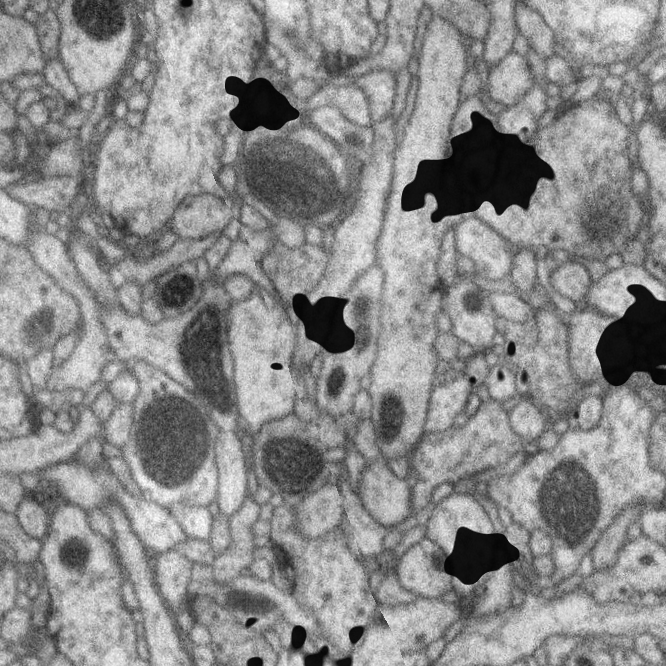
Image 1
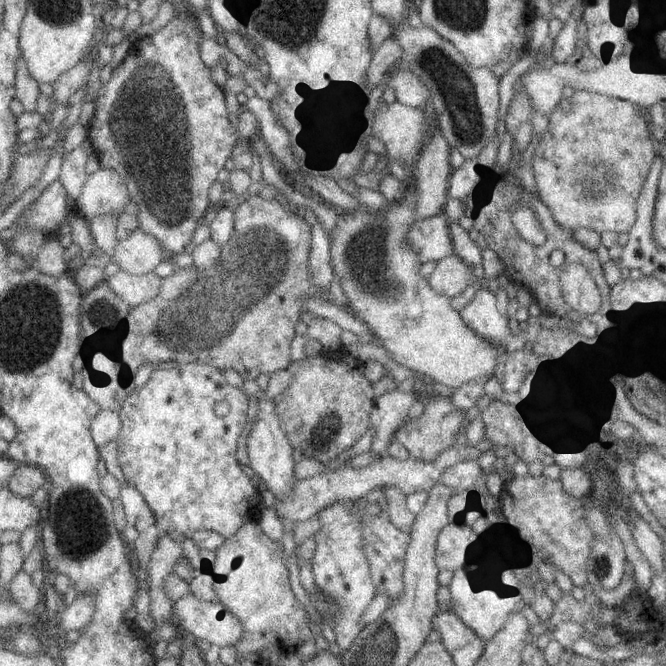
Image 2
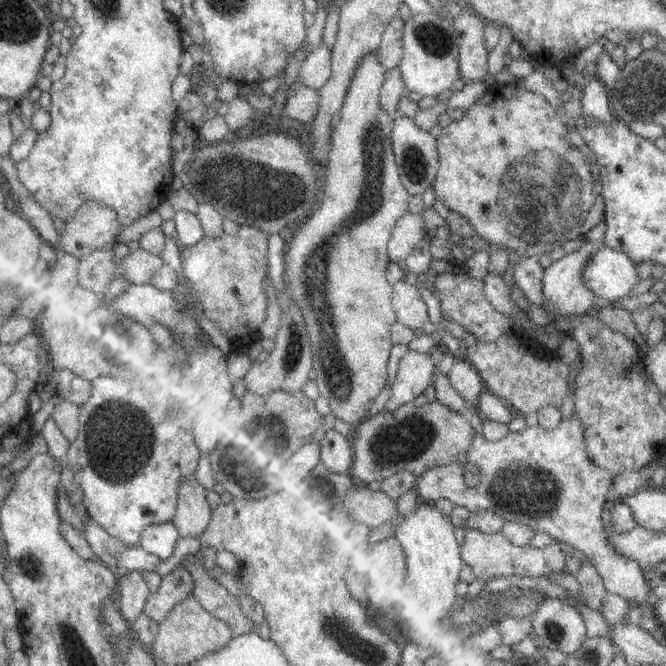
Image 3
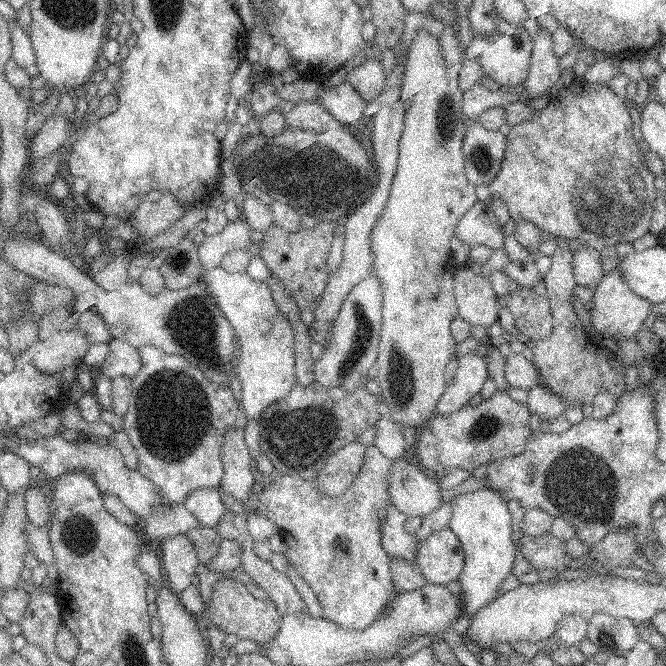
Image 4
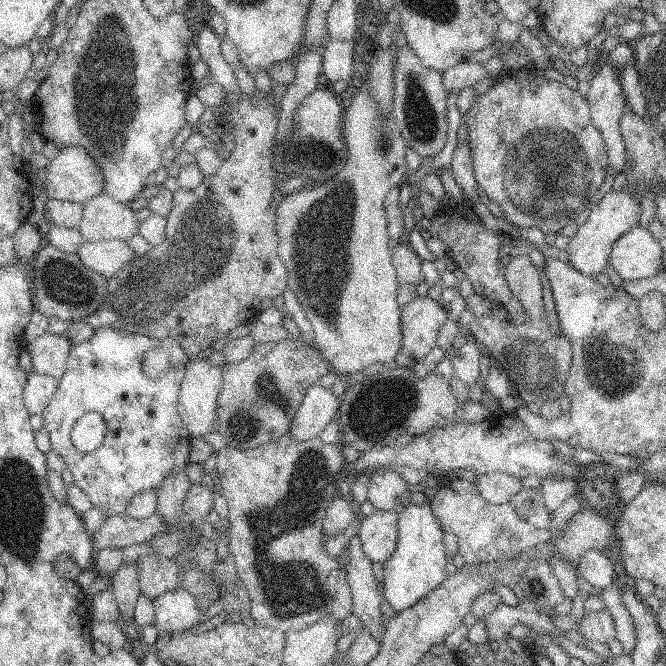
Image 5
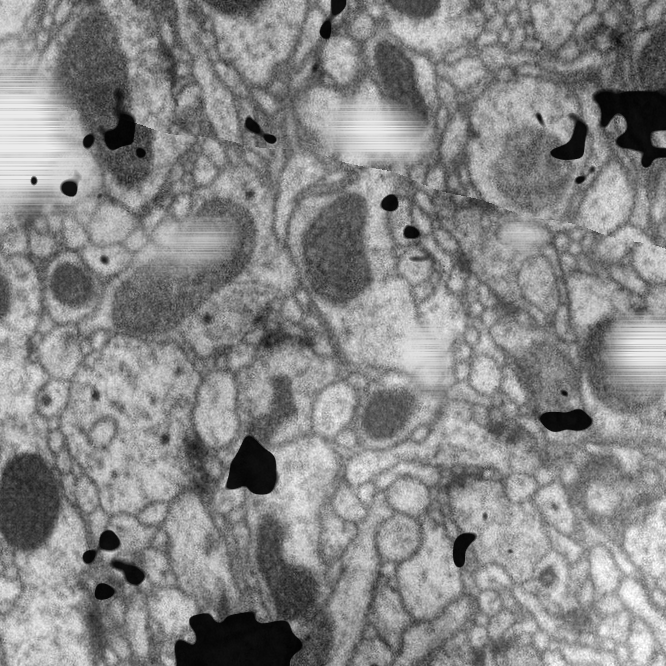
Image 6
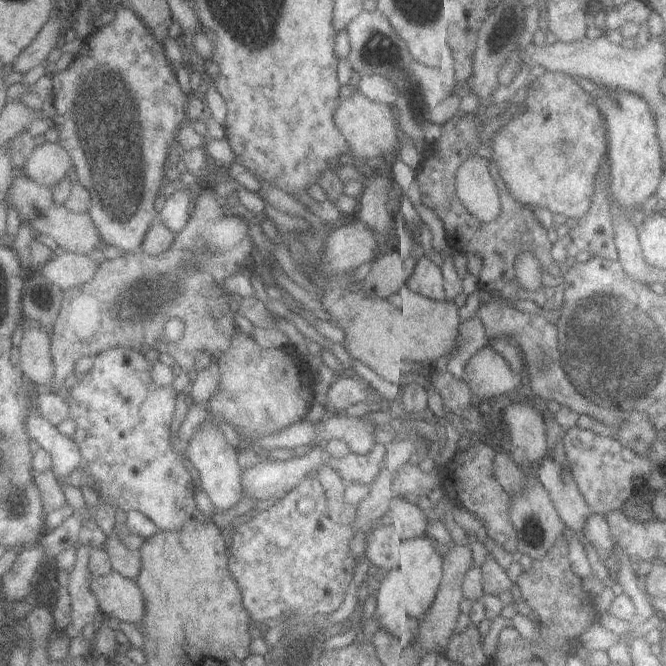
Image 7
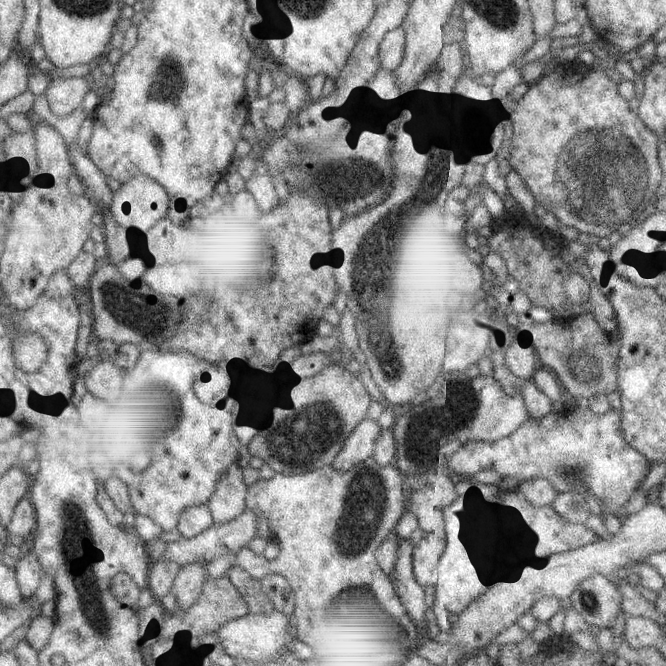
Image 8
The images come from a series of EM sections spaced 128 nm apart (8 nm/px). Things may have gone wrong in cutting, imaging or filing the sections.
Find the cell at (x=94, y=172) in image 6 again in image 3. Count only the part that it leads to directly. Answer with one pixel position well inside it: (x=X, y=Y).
(x=96, y=226)

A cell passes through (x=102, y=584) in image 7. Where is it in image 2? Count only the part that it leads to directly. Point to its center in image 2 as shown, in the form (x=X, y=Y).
(x=199, y=620)

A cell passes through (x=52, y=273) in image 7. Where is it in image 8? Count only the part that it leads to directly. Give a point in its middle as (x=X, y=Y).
(x=183, y=280)

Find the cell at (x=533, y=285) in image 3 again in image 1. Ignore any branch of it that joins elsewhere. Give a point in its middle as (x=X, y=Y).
(x=570, y=280)

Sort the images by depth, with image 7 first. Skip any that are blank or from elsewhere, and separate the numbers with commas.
7, 2, 6, 5, 8, 3, 4, 1

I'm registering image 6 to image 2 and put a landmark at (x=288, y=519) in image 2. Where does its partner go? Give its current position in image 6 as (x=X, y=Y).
(x=236, y=499)

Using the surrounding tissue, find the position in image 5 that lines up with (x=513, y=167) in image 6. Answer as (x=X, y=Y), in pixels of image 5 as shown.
(x=527, y=170)

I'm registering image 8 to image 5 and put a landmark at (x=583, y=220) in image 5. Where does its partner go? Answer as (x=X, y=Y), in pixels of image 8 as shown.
(x=637, y=222)

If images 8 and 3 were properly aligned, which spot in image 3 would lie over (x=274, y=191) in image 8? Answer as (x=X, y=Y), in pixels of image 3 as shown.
(x=212, y=206)

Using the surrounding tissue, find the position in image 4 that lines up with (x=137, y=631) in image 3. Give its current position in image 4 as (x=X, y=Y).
(x=178, y=605)

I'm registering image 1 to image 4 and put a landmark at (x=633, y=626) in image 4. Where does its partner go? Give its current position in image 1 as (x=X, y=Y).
(x=611, y=645)

